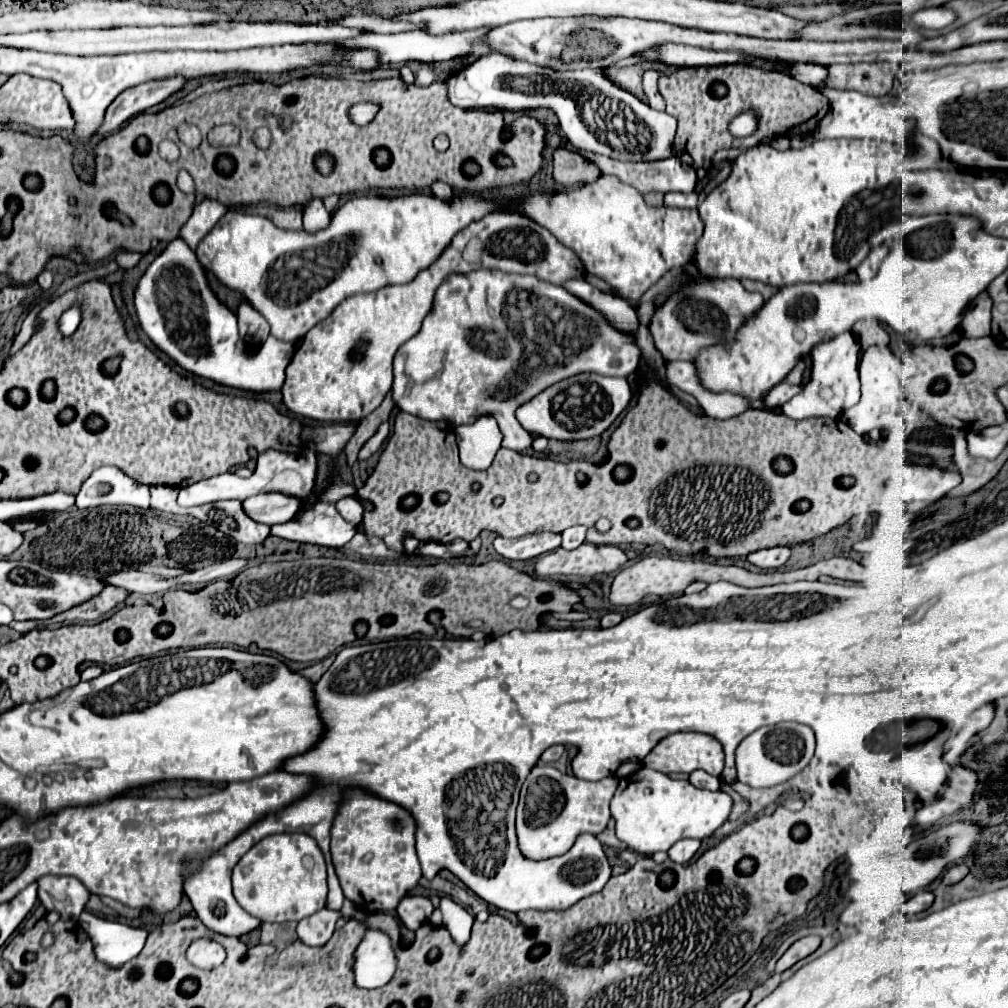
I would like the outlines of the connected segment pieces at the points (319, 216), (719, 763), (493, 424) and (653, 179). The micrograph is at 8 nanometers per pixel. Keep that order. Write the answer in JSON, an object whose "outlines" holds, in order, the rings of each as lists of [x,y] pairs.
{"outlines":[[[[320,197],[310,199],[304,205],[302,213],[304,213],[304,229],[310,231],[310,233],[320,231],[320,229],[328,227],[328,223],[330,223],[330,213],[326,211],[326,207],[324,207],[324,203],[322,203]]],[[[674,733],[662,739],[654,747],[654,751],[642,761],[642,765],[654,771],[662,771],[662,773],[692,773],[692,771],[702,769],[720,779],[724,771],[724,749],[718,739],[704,733]]],[[[484,415],[470,425],[454,428],[461,463],[470,469],[484,469],[502,447],[502,431],[492,415]]],[[[570,141],[564,143],[564,147],[568,151],[574,151],[578,155],[582,155],[584,159],[590,159],[592,163],[596,163],[600,167],[602,173],[608,175],[616,175],[620,181],[632,185],[634,189],[638,189],[640,193],[648,193],[648,191],[660,191],[660,193],[670,193],[670,191],[694,191],[696,187],[696,169],[692,165],[682,165],[680,161],[676,161],[676,157],[670,159],[662,159],[662,161],[640,161],[640,163],[624,163],[624,161],[614,161],[610,157],[598,157],[596,153],[584,153],[582,149],[574,147]]]]}

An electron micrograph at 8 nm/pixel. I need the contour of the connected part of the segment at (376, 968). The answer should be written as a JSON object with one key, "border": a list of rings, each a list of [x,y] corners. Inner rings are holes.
{"border":[[[367,929],[354,959],[356,985],[362,989],[378,989],[390,983],[398,965],[392,939],[382,929]]]}

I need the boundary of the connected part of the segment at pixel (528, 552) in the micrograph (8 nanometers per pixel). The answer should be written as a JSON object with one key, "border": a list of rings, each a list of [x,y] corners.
{"border":[[[532,533],[522,539],[502,539],[502,537],[494,539],[496,551],[510,561],[534,559],[542,553],[558,549],[560,543],[562,543],[562,537],[556,533]]]}

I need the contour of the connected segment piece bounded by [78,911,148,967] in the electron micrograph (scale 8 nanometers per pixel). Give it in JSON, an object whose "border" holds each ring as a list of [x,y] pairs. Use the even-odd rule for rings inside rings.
{"border":[[[88,911],[82,913],[78,922],[90,935],[98,961],[110,967],[120,967],[134,959],[146,945],[148,931],[143,928],[101,918]]]}

